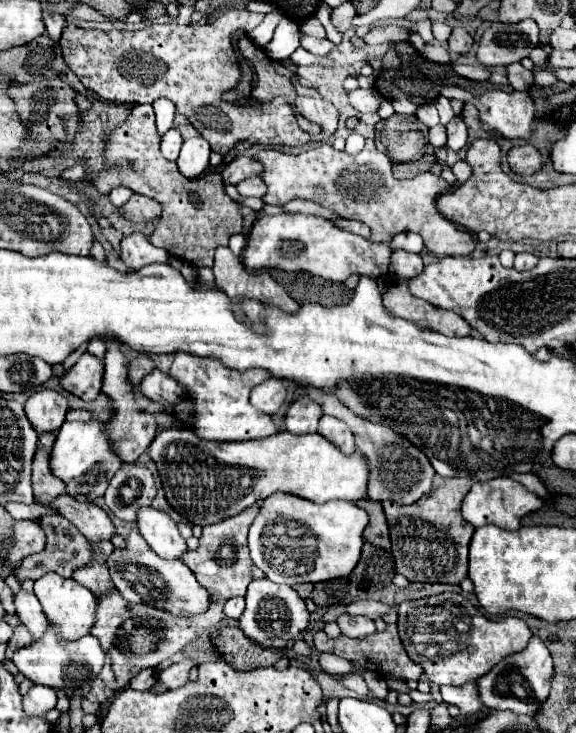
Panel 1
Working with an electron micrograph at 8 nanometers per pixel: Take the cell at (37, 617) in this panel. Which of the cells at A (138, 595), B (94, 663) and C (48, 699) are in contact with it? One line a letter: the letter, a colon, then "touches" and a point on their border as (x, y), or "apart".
A: apart
B: touches (43, 632)
C: apart

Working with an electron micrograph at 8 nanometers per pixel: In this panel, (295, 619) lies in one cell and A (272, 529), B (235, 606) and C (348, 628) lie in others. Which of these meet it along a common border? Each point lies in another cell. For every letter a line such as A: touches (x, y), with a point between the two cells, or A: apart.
A: touches (278, 582)
B: touches (244, 609)
C: apart

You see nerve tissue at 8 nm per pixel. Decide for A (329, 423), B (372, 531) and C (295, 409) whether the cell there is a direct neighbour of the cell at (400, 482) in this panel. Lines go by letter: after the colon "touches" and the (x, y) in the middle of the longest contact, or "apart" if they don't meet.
A: touches (346, 425)
B: touches (374, 500)
C: touches (315, 401)

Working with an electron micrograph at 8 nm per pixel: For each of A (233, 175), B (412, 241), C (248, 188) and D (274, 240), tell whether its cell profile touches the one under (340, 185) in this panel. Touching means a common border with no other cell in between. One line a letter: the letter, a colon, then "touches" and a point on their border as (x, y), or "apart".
A: touches (262, 165)
B: touches (411, 232)
C: touches (265, 186)
D: touches (378, 241)

